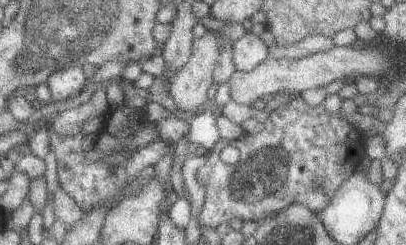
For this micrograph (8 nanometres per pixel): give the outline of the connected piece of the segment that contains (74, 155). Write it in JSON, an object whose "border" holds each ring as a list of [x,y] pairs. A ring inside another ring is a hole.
{"border":[[[48,128],[47,136],[49,139],[49,150],[55,156],[57,186],[78,205],[82,212],[87,211],[90,207],[96,206],[102,201],[110,201],[111,206],[116,204],[123,196],[121,194],[123,186],[143,168],[156,164],[160,157],[163,157],[166,153],[164,144],[160,140],[156,140],[149,142],[143,148],[131,152],[124,164],[111,167],[101,159],[97,159],[91,164],[84,160],[85,152],[82,151],[81,140],[83,134],[81,132],[70,136],[62,136]]]}

